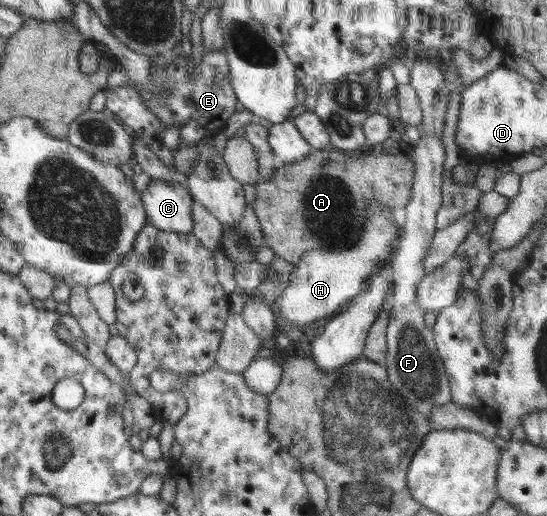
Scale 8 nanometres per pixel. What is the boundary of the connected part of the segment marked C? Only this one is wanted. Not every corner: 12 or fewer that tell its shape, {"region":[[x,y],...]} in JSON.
{"region":[[151,178],[141,192],[149,224],[192,233],[183,185]]}

